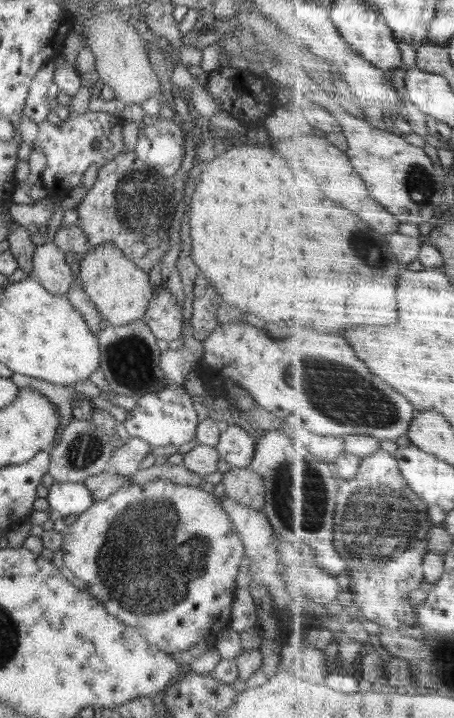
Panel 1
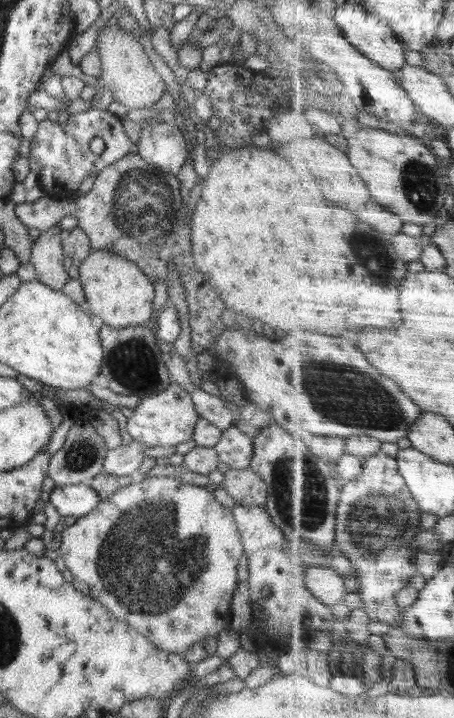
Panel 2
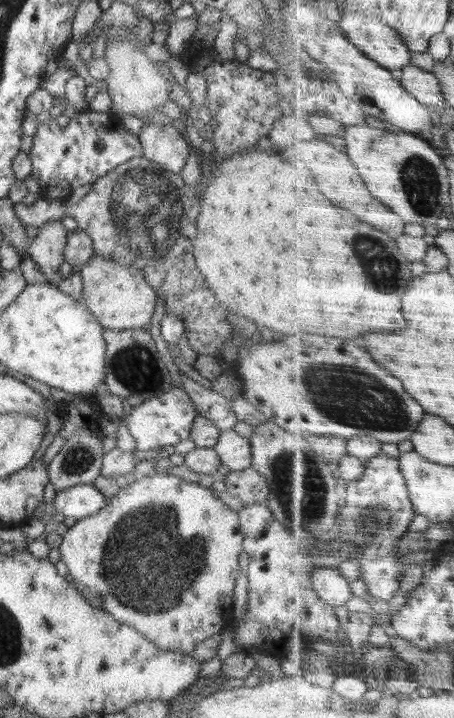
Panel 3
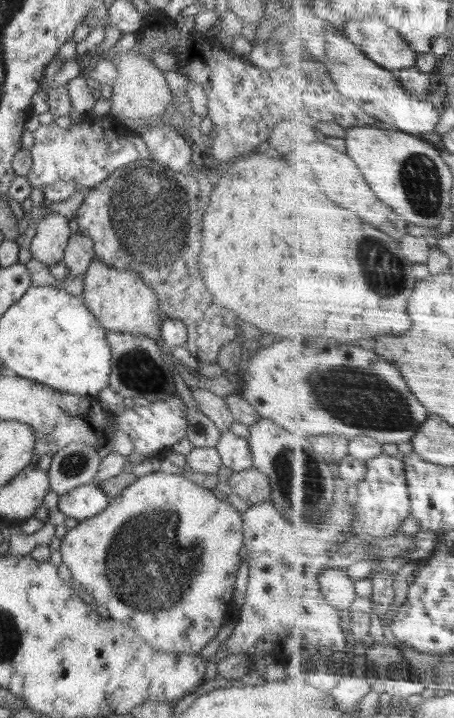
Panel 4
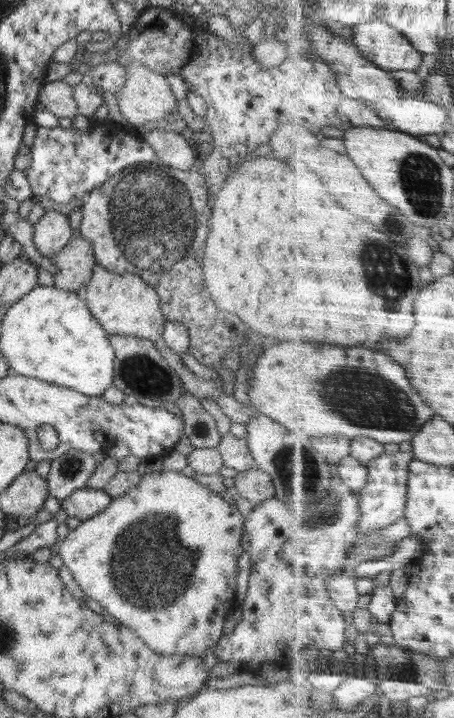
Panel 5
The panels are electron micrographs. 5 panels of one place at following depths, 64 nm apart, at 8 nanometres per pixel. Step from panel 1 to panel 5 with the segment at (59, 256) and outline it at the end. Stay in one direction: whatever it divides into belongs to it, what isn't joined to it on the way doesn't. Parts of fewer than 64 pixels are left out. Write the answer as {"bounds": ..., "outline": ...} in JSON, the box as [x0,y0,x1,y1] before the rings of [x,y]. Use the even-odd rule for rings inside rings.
{"bounds":[33,209,72,260],"outline":[[[45,209],[40,221],[34,224],[33,242],[38,252],[53,260],[72,238],[69,215]]]}

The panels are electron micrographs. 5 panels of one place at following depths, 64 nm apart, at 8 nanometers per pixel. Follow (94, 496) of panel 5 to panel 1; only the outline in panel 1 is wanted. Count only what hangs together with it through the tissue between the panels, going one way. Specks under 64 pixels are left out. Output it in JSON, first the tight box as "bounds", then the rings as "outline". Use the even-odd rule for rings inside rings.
{"bounds":[48,482,95,518],"outline":[[[53,482],[48,486],[48,503],[55,515],[65,518],[70,515],[82,515],[86,513],[86,510],[95,504],[95,500],[91,496],[88,487],[83,483],[73,483],[73,482]]]}

